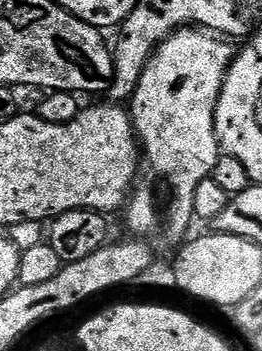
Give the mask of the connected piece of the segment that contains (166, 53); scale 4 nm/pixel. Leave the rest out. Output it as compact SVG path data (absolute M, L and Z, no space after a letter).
M185 28L183 30L175 30L163 44L161 44L152 59L146 64L146 68L140 77L140 83L135 94L130 99L130 113L132 116L132 127L136 130L136 137L142 147L142 158L146 165L143 167L142 173L138 178L138 185L133 189L127 203L128 210L128 226L133 230L135 237L140 240L147 240L149 243L160 246L172 246L183 243L189 237L188 229L191 228L192 222L196 218L194 212L194 191L198 188L198 184L202 184L202 180L213 177L213 170L216 162L222 155L220 141L216 139L216 105L220 99L220 93L224 87L224 81L228 75L228 69L232 66L234 57L233 43L225 40L223 37L217 36L203 28Z

